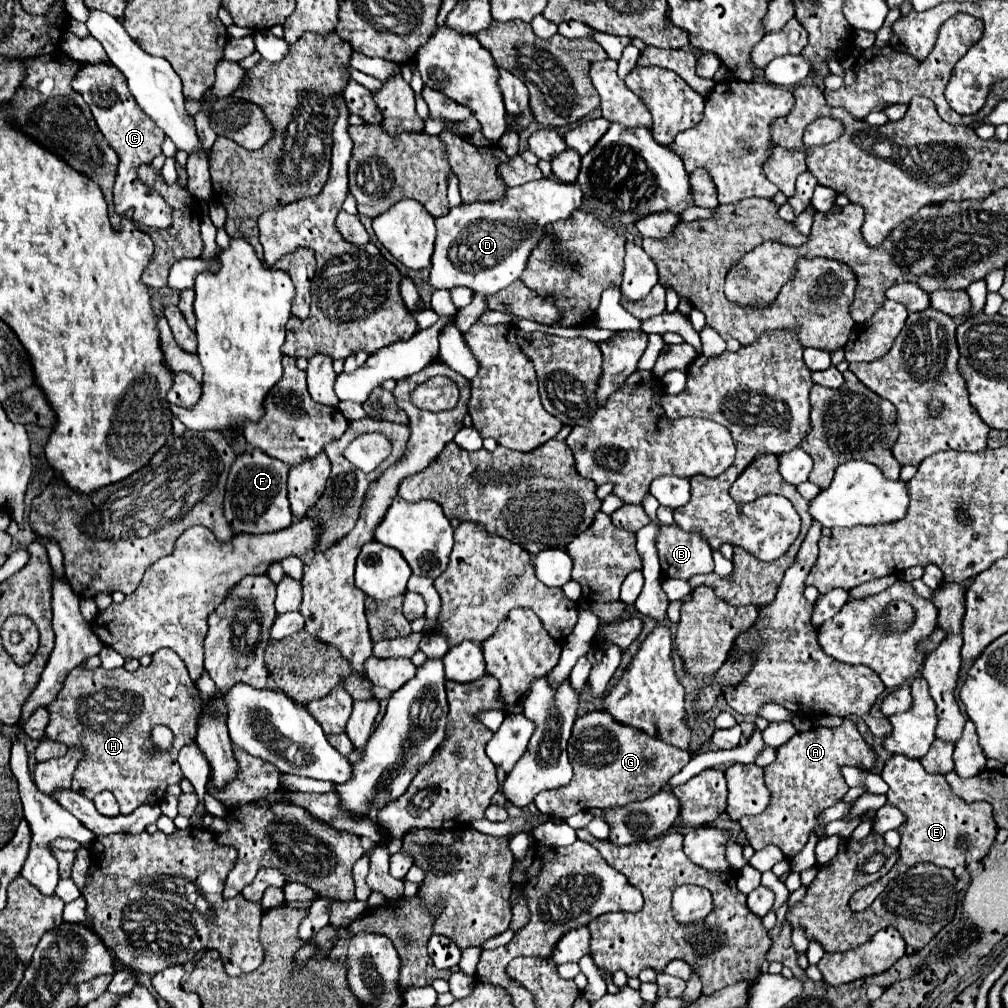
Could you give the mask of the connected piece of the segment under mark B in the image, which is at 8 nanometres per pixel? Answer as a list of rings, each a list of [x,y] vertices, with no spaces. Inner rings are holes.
[[[675,524],[661,526],[657,550],[661,570],[669,578],[689,580],[695,574],[713,572],[713,556],[709,544],[699,534],[683,532]]]

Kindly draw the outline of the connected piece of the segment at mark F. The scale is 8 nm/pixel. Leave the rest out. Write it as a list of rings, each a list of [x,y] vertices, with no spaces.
[[[249,448],[245,454],[237,456],[229,472],[223,504],[225,518],[235,532],[265,534],[291,526],[293,514],[287,500],[287,470],[287,464],[267,456],[257,448]]]

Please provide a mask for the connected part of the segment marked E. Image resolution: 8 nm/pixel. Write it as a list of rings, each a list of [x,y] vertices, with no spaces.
[[[891,756],[883,766],[881,778],[889,784],[887,802],[899,808],[905,816],[905,822],[897,828],[897,832],[901,834],[899,860],[895,862],[893,870],[889,870],[883,878],[871,882],[867,888],[861,888],[853,894],[851,908],[855,912],[865,910],[885,890],[889,880],[907,872],[915,862],[933,862],[945,868],[969,866],[971,862],[979,862],[989,852],[989,846],[997,834],[991,804],[963,802],[951,792],[945,776],[925,772],[921,762],[915,758]]]

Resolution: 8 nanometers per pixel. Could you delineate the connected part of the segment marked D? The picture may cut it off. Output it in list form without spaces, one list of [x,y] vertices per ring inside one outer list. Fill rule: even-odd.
[[[541,178],[517,188],[509,188],[507,198],[501,202],[461,204],[435,220],[437,240],[429,284],[437,290],[467,286],[475,292],[473,302],[457,312],[459,316],[455,326],[461,332],[467,332],[473,320],[487,310],[485,296],[507,288],[523,274],[523,268],[527,268],[527,258],[541,238],[541,228],[557,220],[565,220],[579,210],[581,196],[581,188],[575,182],[565,184],[553,178]]]

